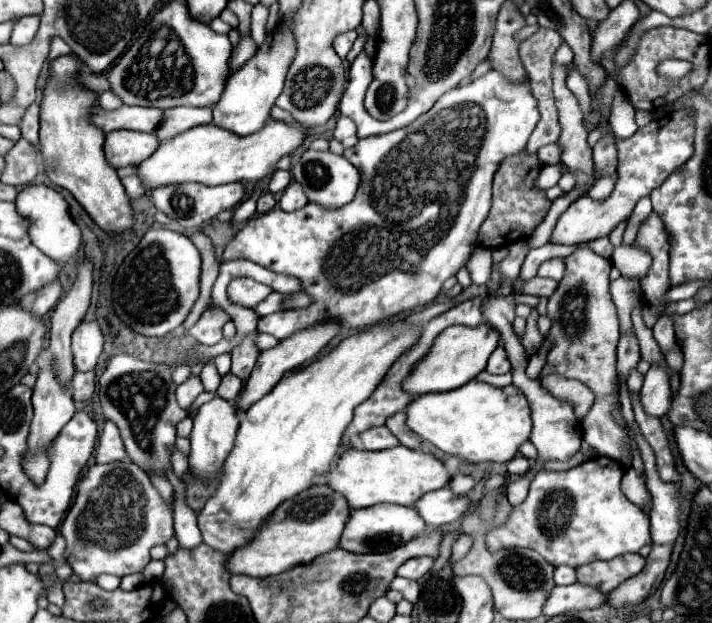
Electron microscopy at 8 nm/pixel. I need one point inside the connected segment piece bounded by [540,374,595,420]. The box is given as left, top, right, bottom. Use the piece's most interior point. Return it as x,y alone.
579,395

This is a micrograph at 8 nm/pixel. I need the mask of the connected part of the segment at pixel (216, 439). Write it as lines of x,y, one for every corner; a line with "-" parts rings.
214,396
210,402
206,402
204,406
200,406
198,414
194,416
194,428
192,428
192,434
190,434
192,452
188,456
190,470
200,480
210,480
210,478
216,476
216,472
224,464
228,452
232,450
236,432
238,432
238,416
236,416
234,404
230,404
230,402
220,400
218,396

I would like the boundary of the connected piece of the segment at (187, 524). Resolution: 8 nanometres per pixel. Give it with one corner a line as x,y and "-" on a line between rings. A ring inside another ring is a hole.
172,470
166,472
170,484
174,486
176,492
176,508
174,508
174,538
178,540
178,548
192,550
202,544
200,530
196,526
196,514
184,504
184,486
176,478

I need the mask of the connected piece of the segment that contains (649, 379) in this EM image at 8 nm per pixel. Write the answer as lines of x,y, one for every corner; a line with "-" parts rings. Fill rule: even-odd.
660,364
650,366
644,378
644,386
640,390
640,400
648,414
652,416
668,414
668,408
672,406
668,366
660,366

